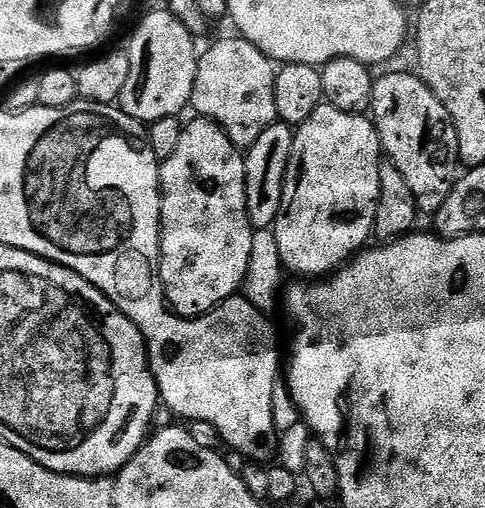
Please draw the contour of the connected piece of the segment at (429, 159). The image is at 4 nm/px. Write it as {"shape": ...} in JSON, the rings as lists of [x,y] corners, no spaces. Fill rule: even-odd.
{"shape":[[[419,73],[384,74],[372,84],[370,117],[376,124],[387,161],[393,162],[406,179],[421,215],[433,216],[455,188],[456,169],[461,169],[458,136],[450,112],[421,80]]]}

